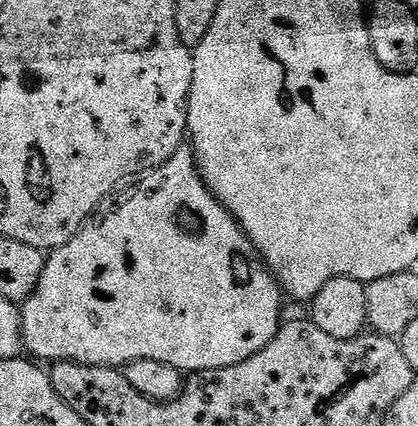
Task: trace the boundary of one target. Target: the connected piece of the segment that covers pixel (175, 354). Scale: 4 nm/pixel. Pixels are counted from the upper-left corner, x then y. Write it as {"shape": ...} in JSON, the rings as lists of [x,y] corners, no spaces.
{"shape":[[[192,149],[176,150],[163,165],[150,170],[137,184],[133,194],[127,195],[118,206],[113,206],[110,210],[102,209],[94,213],[74,238],[67,240],[67,244],[63,244],[46,257],[43,276],[35,292],[23,304],[21,312],[21,331],[25,337],[25,350],[34,359],[46,362],[45,364],[82,362],[92,366],[124,368],[127,363],[135,360],[155,360],[159,364],[167,364],[172,370],[182,372],[231,368],[231,364],[239,364],[255,356],[255,352],[265,348],[283,325],[283,317],[281,318],[283,291],[277,285],[277,279],[273,277],[268,266],[262,262],[260,254],[243,232],[243,228],[207,188],[200,172],[197,171],[197,161]]]}

